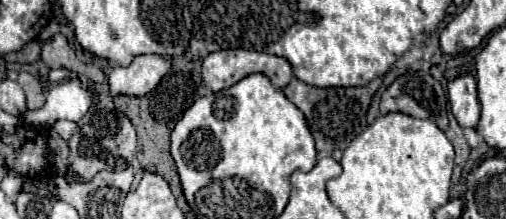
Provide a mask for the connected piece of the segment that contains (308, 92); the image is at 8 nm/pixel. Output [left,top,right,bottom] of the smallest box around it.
[283,79,381,153]

